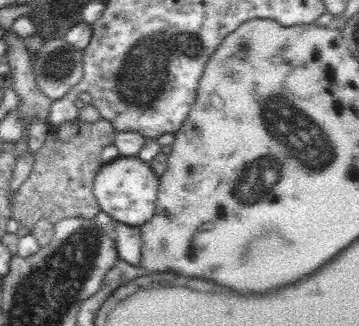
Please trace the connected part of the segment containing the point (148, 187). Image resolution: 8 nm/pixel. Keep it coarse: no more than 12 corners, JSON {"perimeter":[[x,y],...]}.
{"perimeter":[[118,156],[94,178],[100,210],[141,227],[159,176],[141,156]]}

